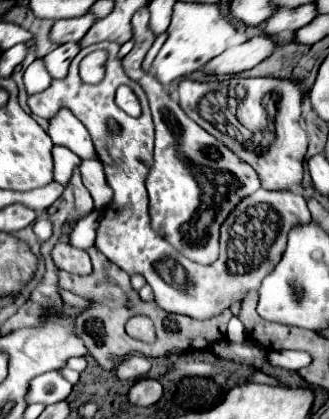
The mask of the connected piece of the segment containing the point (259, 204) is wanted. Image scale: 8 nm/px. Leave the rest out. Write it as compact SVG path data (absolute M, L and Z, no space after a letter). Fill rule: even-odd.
M97 42L93 46L83 48L71 62L69 74L63 80L53 80L51 86L39 94L29 96L29 108L33 114L41 118L53 118L59 108L69 108L83 126L91 132L95 150L99 160L105 166L107 182L113 188L115 196L113 202L105 208L105 218L101 220L101 226L97 230L95 246L119 268L123 268L127 274L141 274L145 282L155 292L155 302L173 314L185 314L197 320L211 318L219 314L223 308L229 308L233 298L241 300L245 292L259 290L261 280L277 266L277 262L283 256L287 232L297 222L309 222L311 214L307 210L305 198L297 192L267 192L265 188L259 188L253 196L247 196L233 208L233 214L227 216L227 220L221 224L221 238L219 238L219 258L217 262L209 266L195 264L193 260L181 256L165 238L161 238L151 228L149 218L149 198L145 190L145 178L149 174L149 168L153 164L153 120L147 104L147 96L143 88L133 82L123 66L121 58L117 56L119 44L113 42ZM93 50L107 50L109 52L109 68L105 78L91 86L85 84L79 78L79 62ZM127 84L139 98L143 106L143 114L139 118L131 118L115 104L115 90ZM109 120L115 120L121 124L121 132L109 130ZM231 256L231 270L227 266Z

